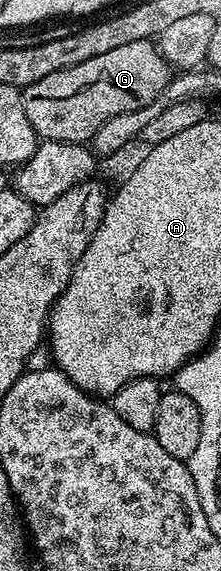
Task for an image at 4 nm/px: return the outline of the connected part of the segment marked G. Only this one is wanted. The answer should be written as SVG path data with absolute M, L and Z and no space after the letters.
M142 39L129 41L129 45L120 45L117 49L109 49L109 53L101 53L98 57L89 57L89 61L81 61L81 65L57 69L57 73L49 73L49 77L33 81L33 85L22 88L21 92L25 114L40 140L52 139L87 145L94 140L97 129L101 129L105 121L121 113L133 113L133 109L147 107L150 103L159 103L172 78L173 69L160 54L158 46L150 39Z

